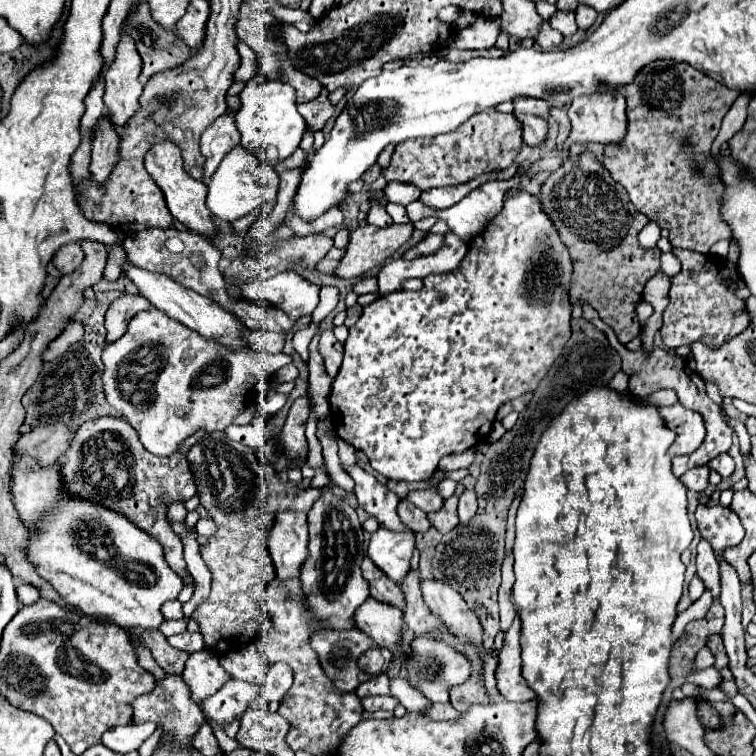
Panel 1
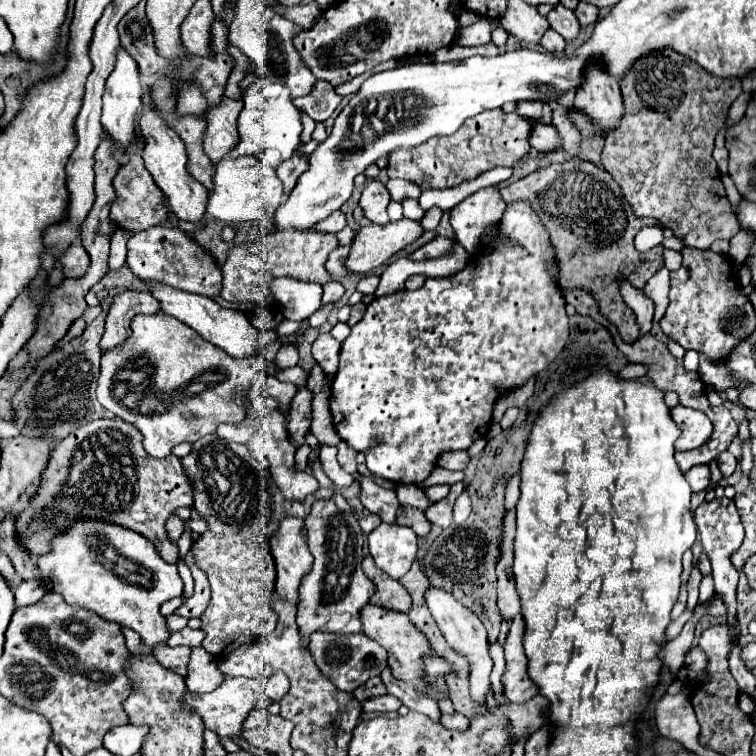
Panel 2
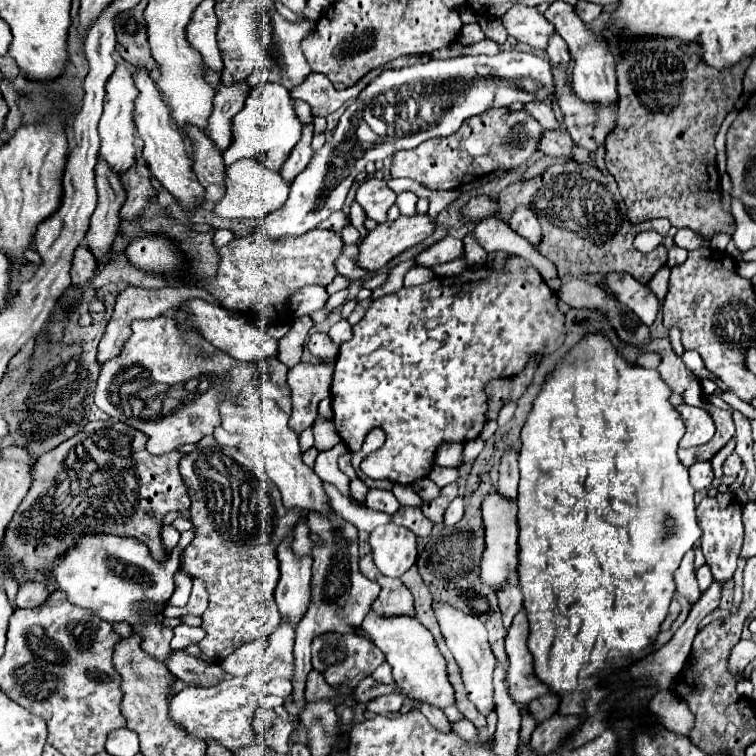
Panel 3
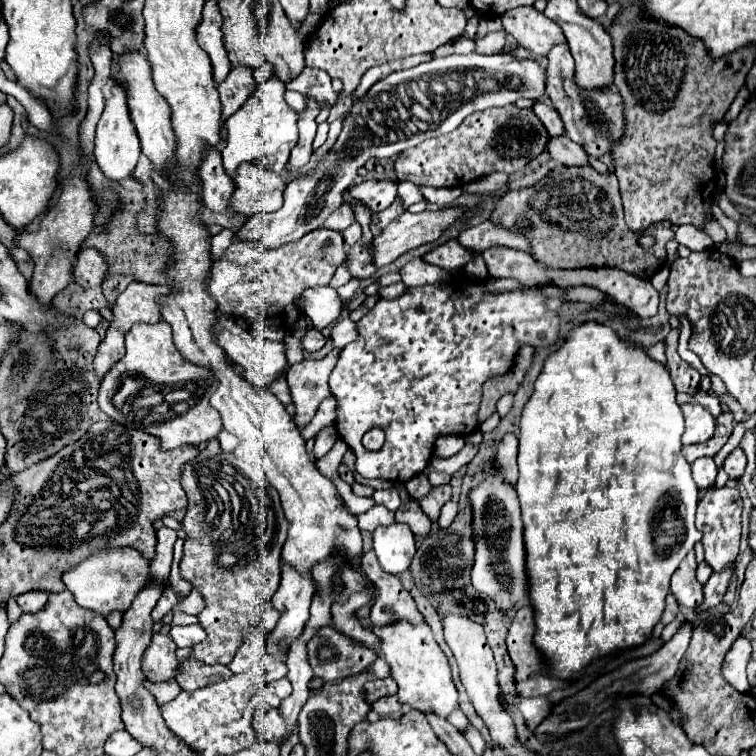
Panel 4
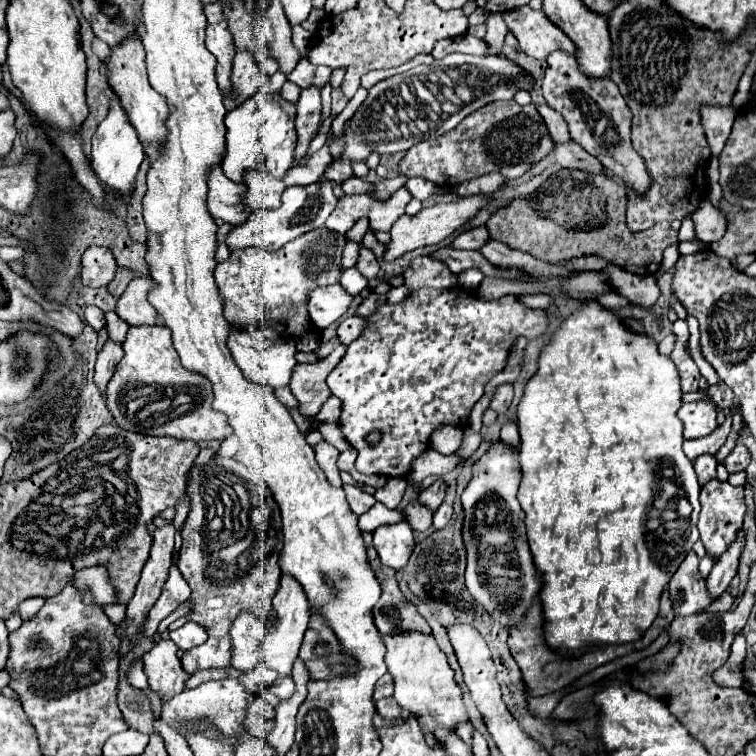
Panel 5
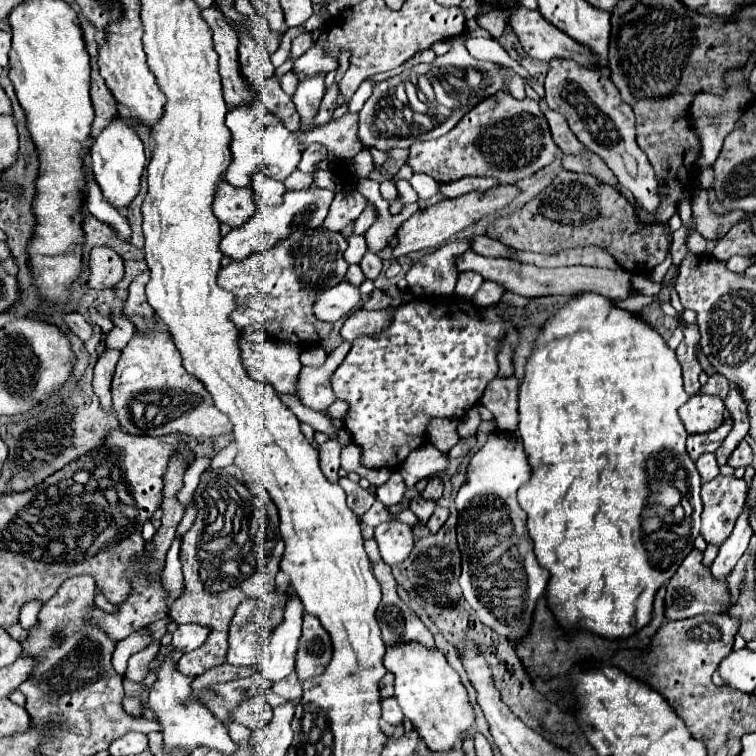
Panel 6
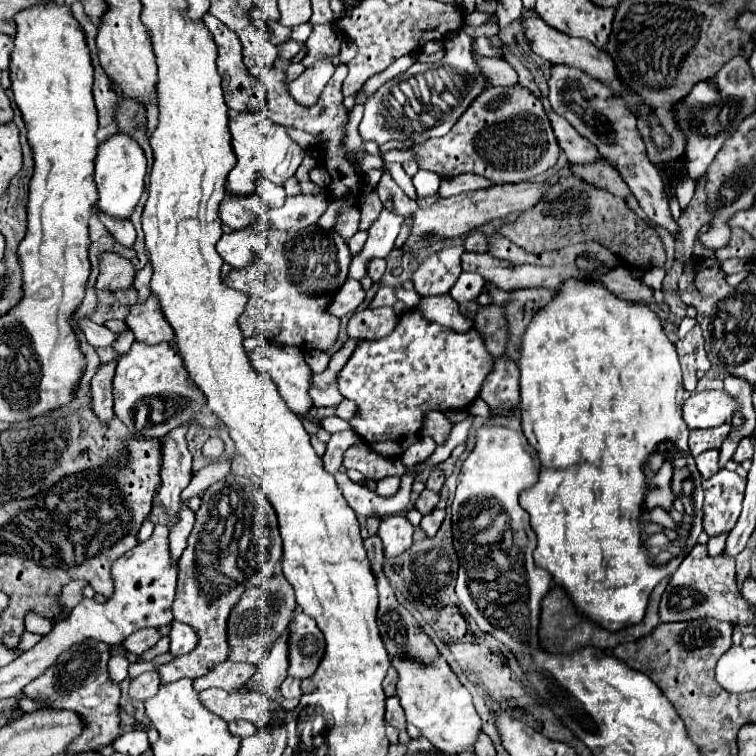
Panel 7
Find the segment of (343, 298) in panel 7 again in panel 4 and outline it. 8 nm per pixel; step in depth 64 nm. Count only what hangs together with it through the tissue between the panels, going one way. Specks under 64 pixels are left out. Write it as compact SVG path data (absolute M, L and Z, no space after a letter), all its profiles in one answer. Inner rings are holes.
M330 286L306 288L306 292L302 292L302 296L296 300L296 306L304 316L312 318L316 330L336 322L342 312L342 302L336 290Z

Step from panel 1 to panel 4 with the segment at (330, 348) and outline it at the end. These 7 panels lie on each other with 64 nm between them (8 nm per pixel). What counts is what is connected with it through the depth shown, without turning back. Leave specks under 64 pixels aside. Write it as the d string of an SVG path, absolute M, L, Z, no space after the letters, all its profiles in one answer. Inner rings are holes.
M312 328L302 338L302 348L308 352L315 352L326 346L326 338L320 331Z

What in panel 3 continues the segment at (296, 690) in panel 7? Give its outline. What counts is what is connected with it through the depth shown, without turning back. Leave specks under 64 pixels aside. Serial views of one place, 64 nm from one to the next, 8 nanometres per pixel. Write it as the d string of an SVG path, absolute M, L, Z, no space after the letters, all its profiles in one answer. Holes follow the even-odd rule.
M274 678L274 680L270 682L268 692L270 692L270 694L274 694L274 696L280 696L280 698L286 698L288 694L292 694L292 684L290 684L290 680Z

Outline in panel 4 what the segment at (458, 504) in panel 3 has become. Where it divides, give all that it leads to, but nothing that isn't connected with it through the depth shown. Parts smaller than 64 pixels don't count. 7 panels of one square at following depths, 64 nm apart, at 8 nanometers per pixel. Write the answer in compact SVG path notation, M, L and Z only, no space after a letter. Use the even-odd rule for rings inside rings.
M446 502L440 512L440 520L438 520L440 528L448 528L454 522L456 514L458 514L458 502Z

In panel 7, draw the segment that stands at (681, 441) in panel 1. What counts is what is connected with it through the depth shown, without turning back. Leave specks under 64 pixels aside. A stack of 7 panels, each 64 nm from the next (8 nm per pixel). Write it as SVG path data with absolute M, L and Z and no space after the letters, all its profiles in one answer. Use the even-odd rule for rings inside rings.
M706 390L692 394L682 404L682 418L690 430L704 430L724 424L734 416L736 402L722 390Z

